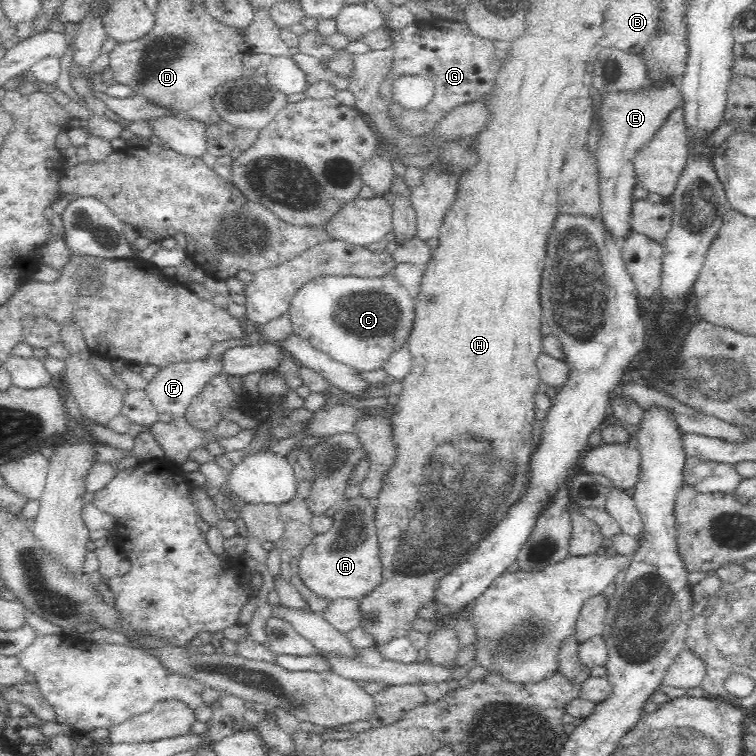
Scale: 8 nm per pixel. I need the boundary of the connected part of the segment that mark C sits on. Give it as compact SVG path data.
M359 276L317 278L297 292L289 308L295 334L309 340L316 348L334 360L360 371L378 371L409 336L415 316L415 302L408 291L394 277L367 279Z

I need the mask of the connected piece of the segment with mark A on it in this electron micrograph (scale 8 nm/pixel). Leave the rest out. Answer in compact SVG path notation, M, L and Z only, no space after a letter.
M359 494L356 498L344 498L335 509L330 530L315 535L303 550L299 562L301 577L306 586L322 598L363 599L378 588L383 579L376 500Z

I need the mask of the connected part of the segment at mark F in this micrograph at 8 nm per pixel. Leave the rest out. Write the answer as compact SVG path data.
M224 356L202 357L199 360L184 360L170 364L162 370L146 386L146 393L150 394L150 399L154 402L157 411L157 422L170 423L176 418L185 417L187 409L192 400L200 395L208 384L218 376L226 375L224 371Z

